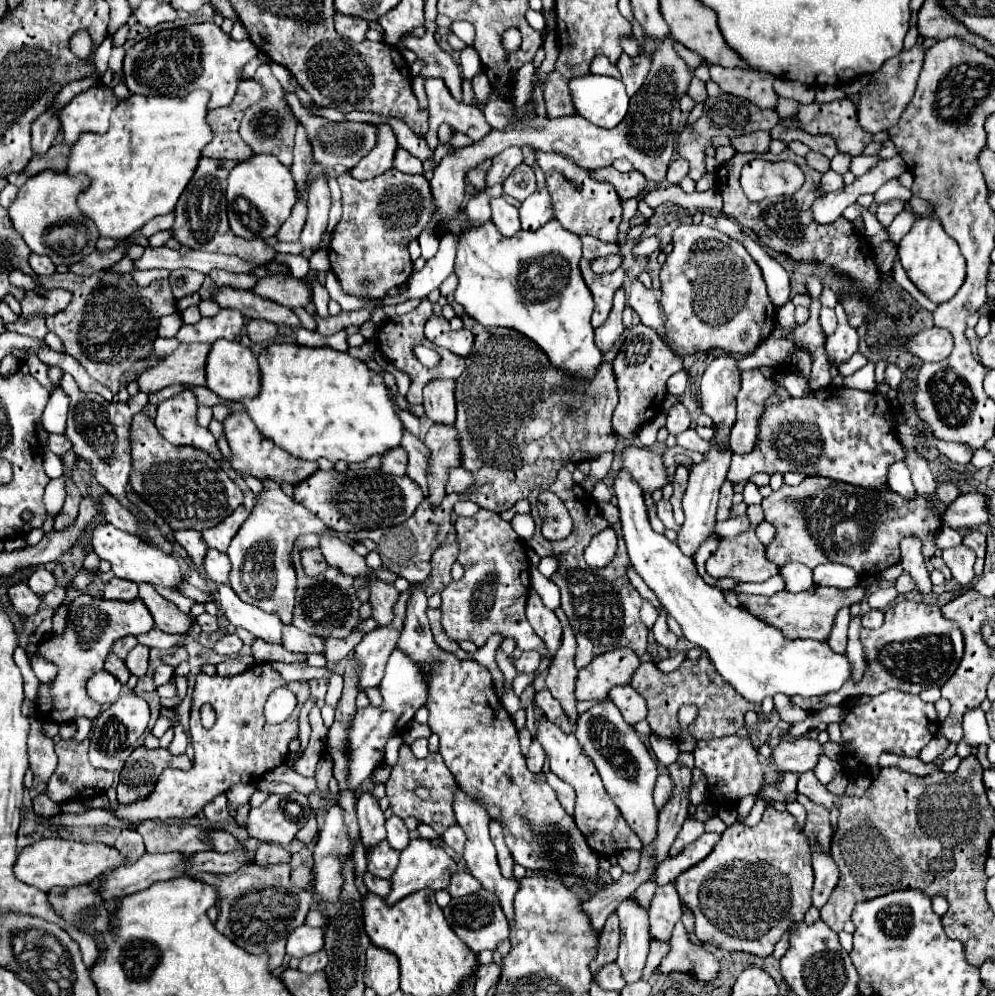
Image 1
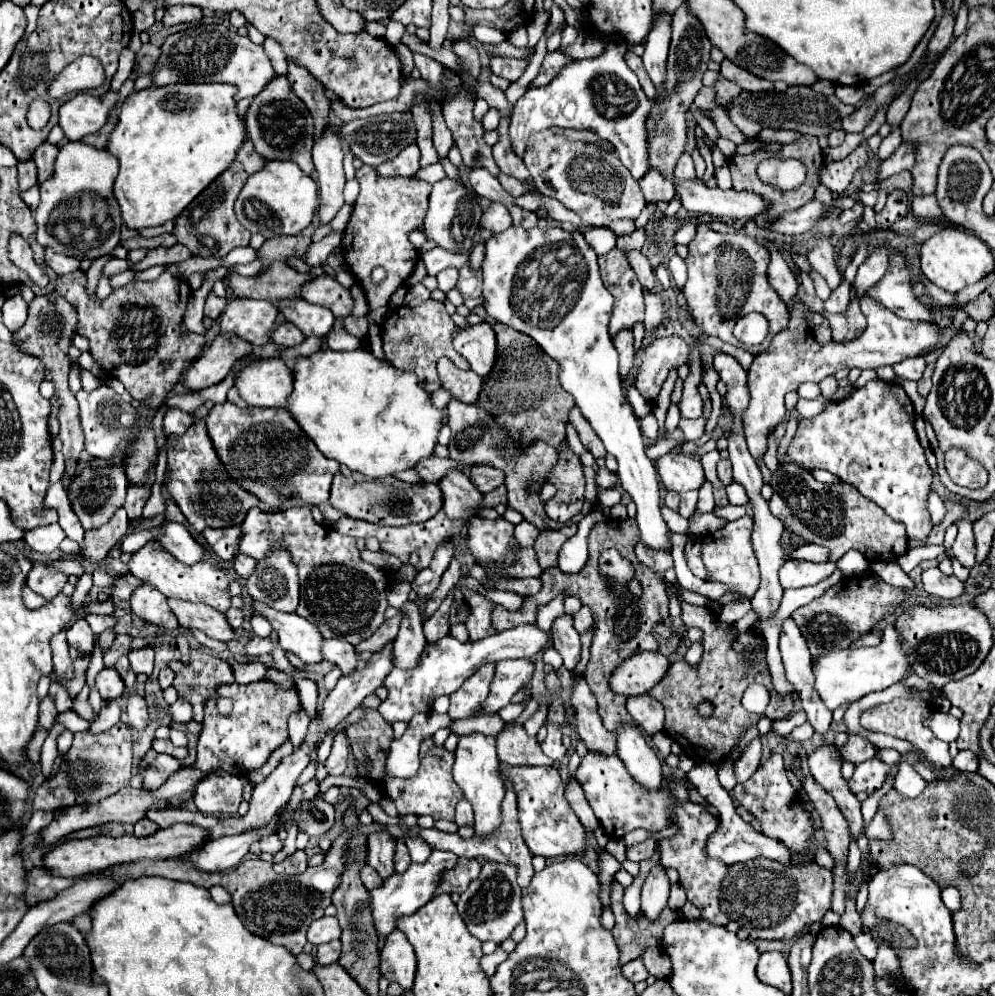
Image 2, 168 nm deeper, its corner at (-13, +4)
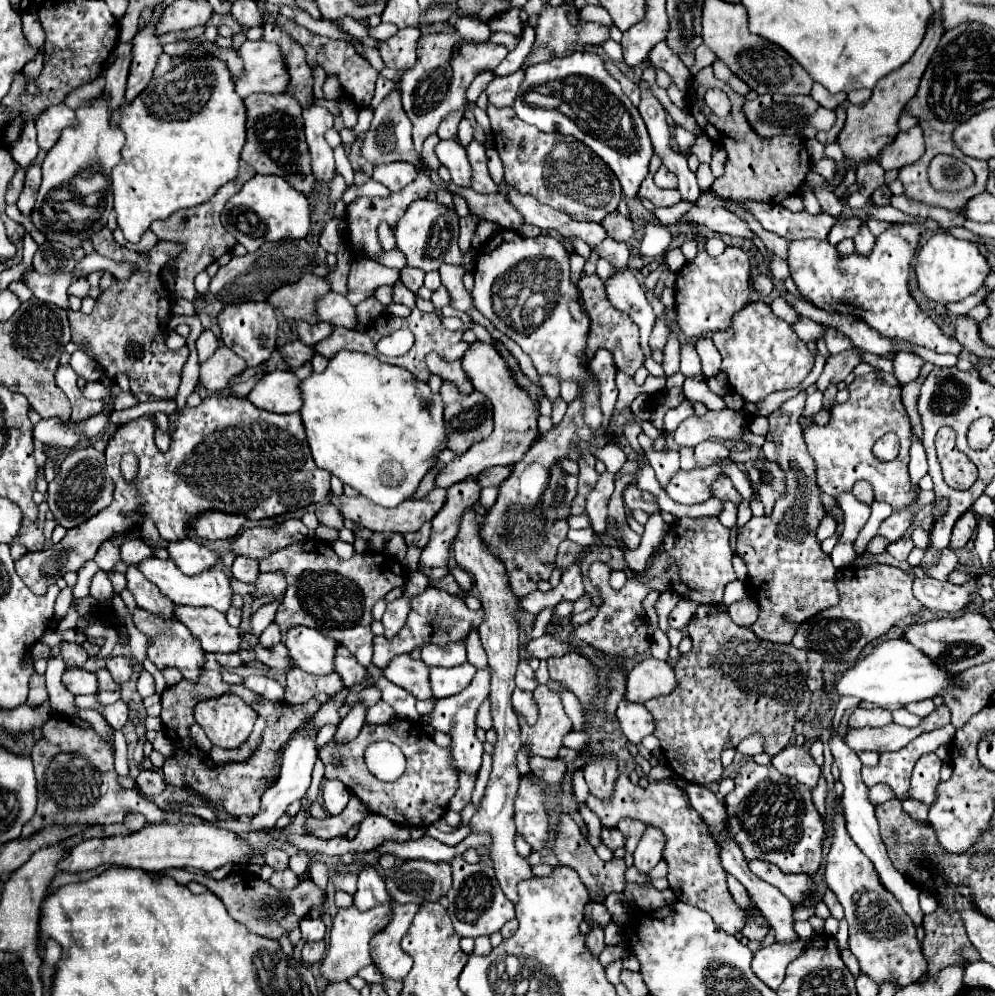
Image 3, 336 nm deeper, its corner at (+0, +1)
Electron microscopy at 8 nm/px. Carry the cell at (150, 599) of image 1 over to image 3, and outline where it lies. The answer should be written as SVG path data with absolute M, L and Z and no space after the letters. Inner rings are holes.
M174 606L174 618L178 618L202 644L206 652L238 652L240 632L232 628L224 614L214 608L190 608Z

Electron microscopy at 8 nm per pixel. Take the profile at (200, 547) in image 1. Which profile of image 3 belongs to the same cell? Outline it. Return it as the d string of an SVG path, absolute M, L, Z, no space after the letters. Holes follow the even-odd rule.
M286 520L282 526L272 528L246 528L238 538L228 540L228 550L234 556L246 554L248 558L266 558L278 548L298 542L298 538L314 538L314 530L308 530L300 520Z

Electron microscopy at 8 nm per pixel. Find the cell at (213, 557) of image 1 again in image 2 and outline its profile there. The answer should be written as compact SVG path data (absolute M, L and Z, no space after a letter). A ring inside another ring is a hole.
M239 553L239 555L233 559L235 573L237 573L239 577L245 577L245 579L253 575L253 571L255 571L255 565L257 565L257 561L255 561L255 559L251 559L249 555L243 555L243 553Z

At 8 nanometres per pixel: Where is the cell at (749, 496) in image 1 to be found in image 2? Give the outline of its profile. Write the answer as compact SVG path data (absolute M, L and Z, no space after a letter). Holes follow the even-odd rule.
M757 239L761 245L765 245L771 253L771 263L767 267L767 277L769 285L775 289L775 293L781 297L781 301L787 305L789 311L789 325L779 331L769 343L769 347L753 357L753 363L747 371L749 379L749 391L751 391L751 401L745 413L741 415L745 439L749 445L751 455L755 461L761 461L765 451L767 451L767 435L771 429L775 429L783 417L785 417L785 395L787 391L797 391L801 383L819 383L821 379L835 375L839 369L877 369L883 365L895 365L907 357L923 355L927 349L935 347L939 337L941 337L941 327L935 327L931 323L919 323L919 321L903 321L895 313L887 311L881 303L871 299L869 295L861 297L861 311L867 319L867 329L861 337L853 339L851 343L827 343L819 345L815 337L809 333L811 329L805 323L805 315L799 307L793 307L793 297L797 293L797 279L795 273L787 267L783 261L781 253L771 241Z

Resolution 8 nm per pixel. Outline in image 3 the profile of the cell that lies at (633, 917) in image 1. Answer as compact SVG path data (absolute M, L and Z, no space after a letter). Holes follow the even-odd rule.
M652 826L646 828L634 852L634 866L638 868L638 872L648 878L650 870L662 860L662 850L664 850L664 834Z

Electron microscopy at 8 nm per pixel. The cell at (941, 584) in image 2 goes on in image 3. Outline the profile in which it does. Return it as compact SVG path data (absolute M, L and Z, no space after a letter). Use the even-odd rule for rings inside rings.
M916 578L914 580L914 596L928 608L938 612L956 612L970 604L972 594L978 588L978 578L970 578L968 582L956 586L948 580L936 578Z

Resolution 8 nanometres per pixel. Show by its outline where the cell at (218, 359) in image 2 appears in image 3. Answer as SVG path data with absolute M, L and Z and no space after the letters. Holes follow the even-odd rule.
M218 346L212 358L202 362L200 386L210 392L226 388L228 380L246 370L246 362L226 346Z

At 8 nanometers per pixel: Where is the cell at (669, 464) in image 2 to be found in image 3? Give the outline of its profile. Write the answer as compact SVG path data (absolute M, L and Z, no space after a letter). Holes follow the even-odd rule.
M718 466L678 470L664 486L668 496L680 504L698 504L712 496L710 484L720 476Z

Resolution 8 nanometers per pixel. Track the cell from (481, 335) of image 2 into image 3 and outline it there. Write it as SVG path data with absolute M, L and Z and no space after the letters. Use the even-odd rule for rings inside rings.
M482 340L472 342L470 350L466 350L466 354L462 356L462 368L464 368L464 374L470 376L474 390L478 390L480 394L484 394L490 400L492 410L494 410L494 430L484 442L476 442L466 454L456 456L452 462L448 462L438 472L436 476L438 488L448 488L448 486L462 482L462 478L478 476L482 470L490 466L516 464L528 452L528 448L532 446L538 434L538 424L536 424L538 410L532 406L528 394L514 384L514 380L510 378L510 370L506 368L506 362L500 358L500 354L490 344Z

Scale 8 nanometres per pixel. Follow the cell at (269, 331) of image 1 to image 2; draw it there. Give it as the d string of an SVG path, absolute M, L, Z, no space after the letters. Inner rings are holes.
M283 323L273 331L273 341L281 347L295 347L305 341L305 335L293 323Z

